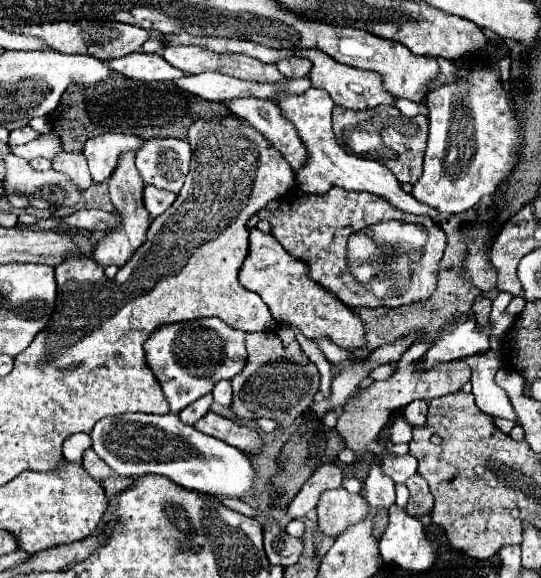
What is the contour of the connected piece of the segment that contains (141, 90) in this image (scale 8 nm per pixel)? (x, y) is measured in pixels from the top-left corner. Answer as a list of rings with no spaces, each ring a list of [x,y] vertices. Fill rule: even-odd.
[[[110,77],[108,81],[84,87],[70,85],[60,105],[48,115],[50,125],[58,129],[66,151],[82,151],[86,139],[92,139],[100,133],[130,133],[140,139],[150,137],[180,137],[186,139],[188,127],[200,117],[222,117],[230,115],[224,103],[202,101],[194,95],[188,95],[168,83],[142,83],[130,81],[126,77]]]

